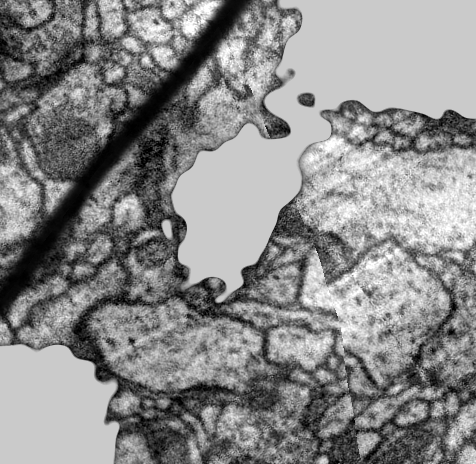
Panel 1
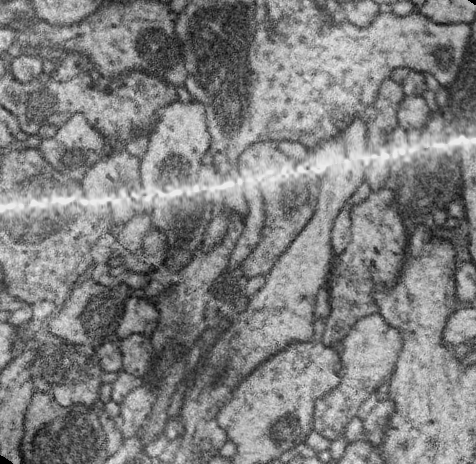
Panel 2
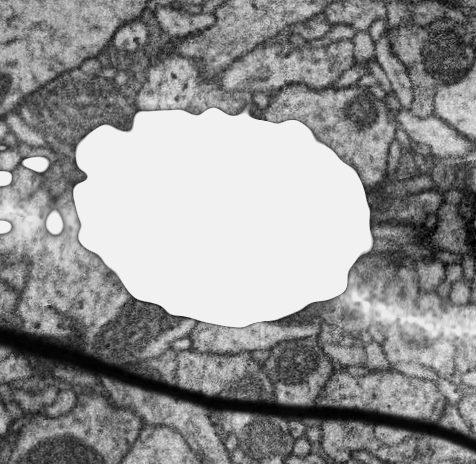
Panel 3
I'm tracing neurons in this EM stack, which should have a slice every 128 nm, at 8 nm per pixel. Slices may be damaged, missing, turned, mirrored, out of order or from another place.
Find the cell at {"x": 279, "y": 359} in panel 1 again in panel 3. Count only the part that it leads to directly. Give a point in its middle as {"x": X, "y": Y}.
{"x": 268, "y": 68}

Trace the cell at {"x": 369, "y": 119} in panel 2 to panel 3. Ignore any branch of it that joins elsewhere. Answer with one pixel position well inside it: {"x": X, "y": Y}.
{"x": 20, "y": 185}

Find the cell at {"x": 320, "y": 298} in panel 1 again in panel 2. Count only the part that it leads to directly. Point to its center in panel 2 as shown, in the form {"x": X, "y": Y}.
{"x": 274, "y": 402}

